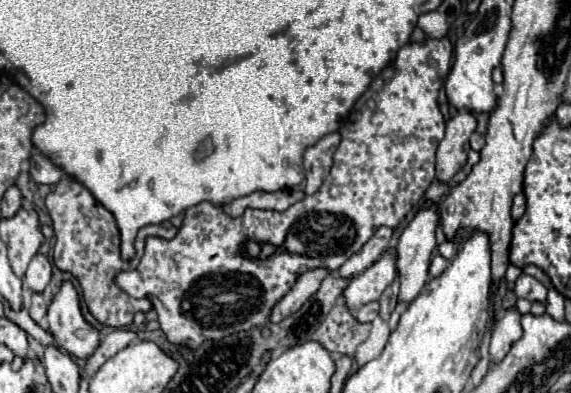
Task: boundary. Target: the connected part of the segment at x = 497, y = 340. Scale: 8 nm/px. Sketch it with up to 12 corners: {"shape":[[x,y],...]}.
{"shape":[[506,310],[490,340],[490,362],[498,364],[522,336],[520,312]]}

